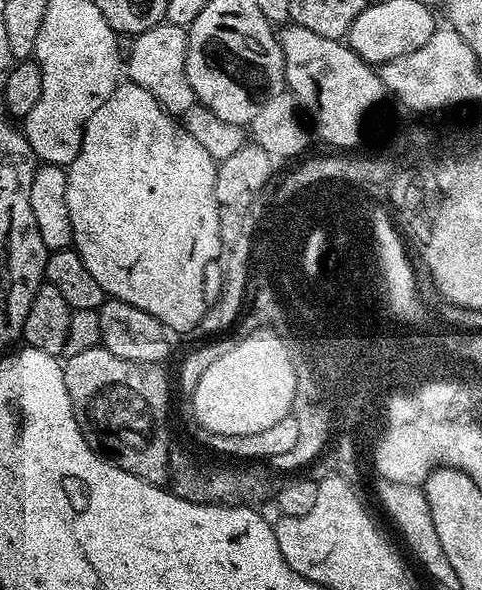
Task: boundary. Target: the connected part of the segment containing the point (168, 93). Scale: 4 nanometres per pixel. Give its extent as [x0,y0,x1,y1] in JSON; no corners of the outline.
[125,21,194,117]

